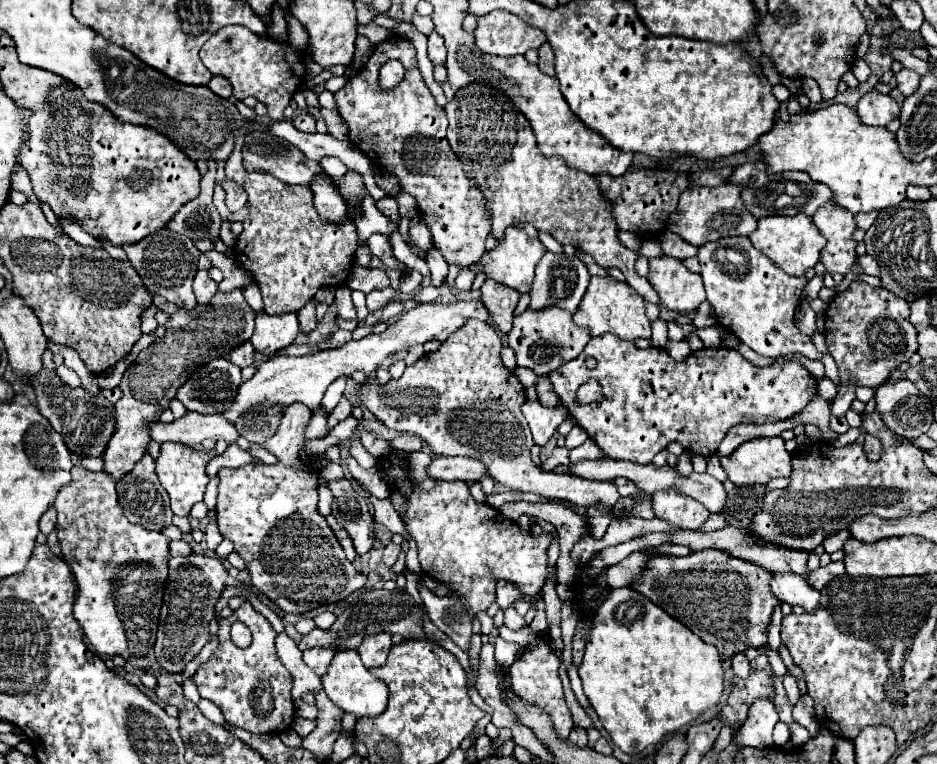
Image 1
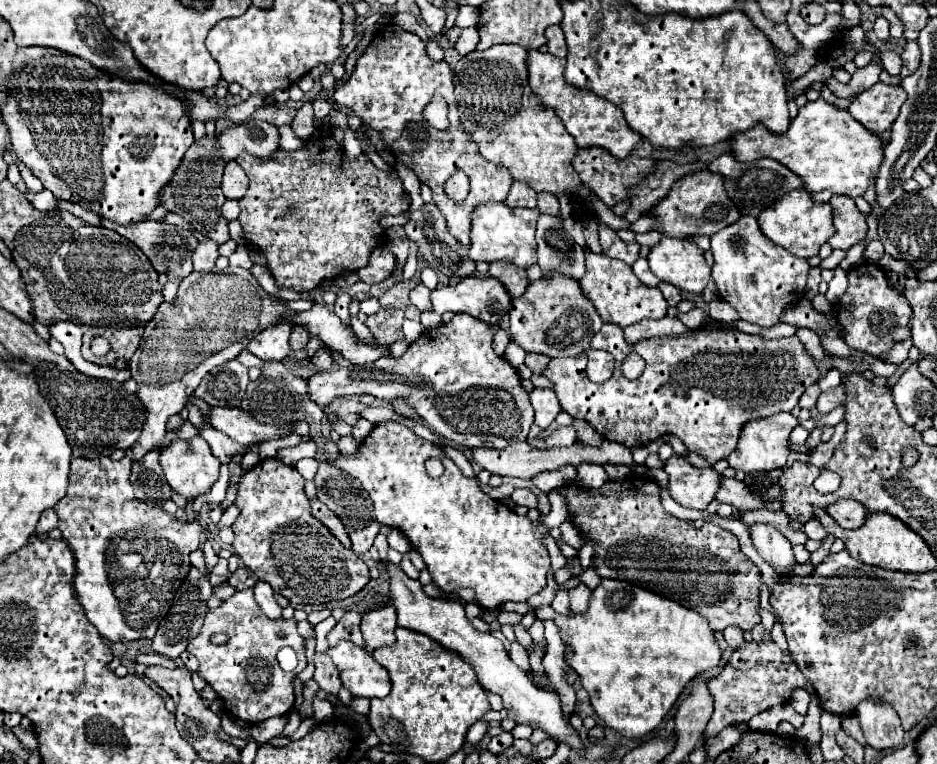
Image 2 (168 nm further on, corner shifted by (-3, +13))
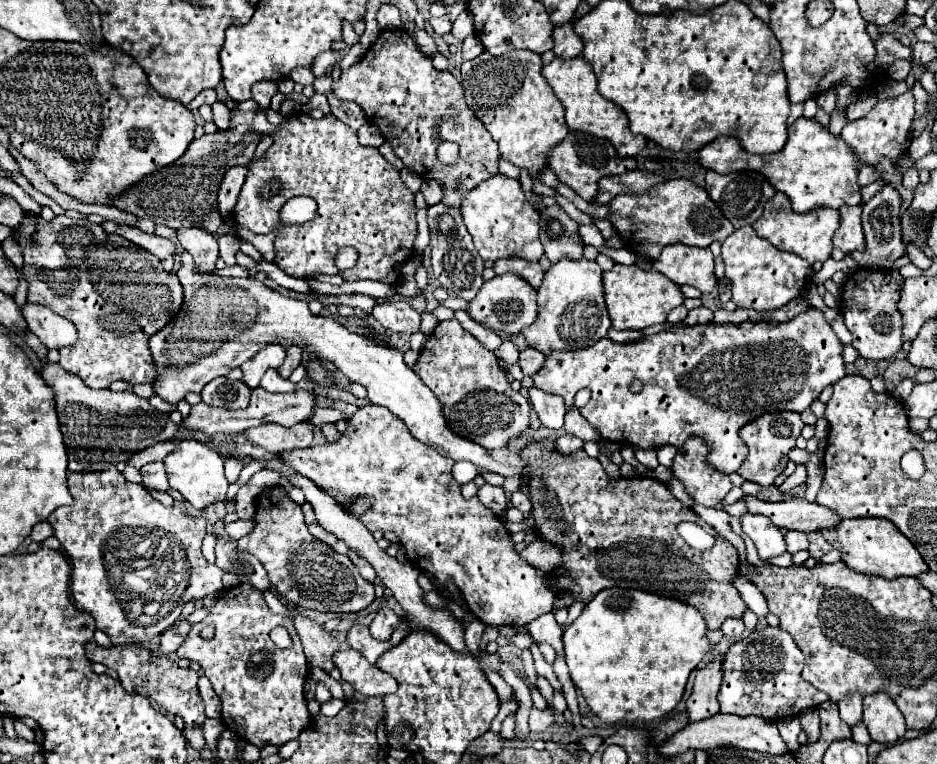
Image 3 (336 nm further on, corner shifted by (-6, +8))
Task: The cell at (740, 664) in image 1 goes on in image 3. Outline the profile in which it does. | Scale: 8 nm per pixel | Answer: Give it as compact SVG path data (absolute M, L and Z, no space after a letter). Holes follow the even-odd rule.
M727 618L721 626L721 632L727 636L727 638L733 638L733 640L739 640L743 636L743 620L737 620L737 618Z

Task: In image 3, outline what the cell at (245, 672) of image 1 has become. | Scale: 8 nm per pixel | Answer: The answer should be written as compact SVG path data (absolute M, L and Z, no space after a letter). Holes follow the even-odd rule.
M239 584L239 586L229 588L229 590L223 590L221 598L211 608L209 616L205 620L201 620L199 624L193 624L187 640L177 650L177 656L193 660L201 666L201 672L209 678L209 682L213 684L213 690L221 698L221 718L223 718L225 726L235 736L239 736L247 742L253 742L259 748L265 744L281 746L281 744L297 738L301 734L301 730L311 722L311 714L307 710L307 702L305 702L305 694L303 694L303 686L305 686L305 678L307 678L307 660L305 660L305 654L301 648L299 634L295 632L291 618L273 614L269 610L269 606L265 604L263 596L249 584ZM205 626L215 628L215 636L211 640L201 638L201 630ZM275 626L285 626L289 630L289 634L293 638L291 648L279 650L271 642L269 632Z

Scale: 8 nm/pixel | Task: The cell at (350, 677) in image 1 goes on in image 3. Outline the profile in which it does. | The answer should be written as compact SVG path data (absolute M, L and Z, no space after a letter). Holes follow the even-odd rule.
M339 650L335 652L333 662L339 668L341 678L361 696L387 696L397 690L397 680L369 664L357 650Z

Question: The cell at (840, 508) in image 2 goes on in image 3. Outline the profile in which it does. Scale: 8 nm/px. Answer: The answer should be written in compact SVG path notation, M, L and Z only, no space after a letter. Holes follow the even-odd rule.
M743 496L747 504L747 512L767 516L775 526L785 530L801 530L815 532L825 528L835 528L841 524L841 516L831 512L831 508L823 508L821 504L807 502L805 498L787 498L783 502L765 502L757 496Z

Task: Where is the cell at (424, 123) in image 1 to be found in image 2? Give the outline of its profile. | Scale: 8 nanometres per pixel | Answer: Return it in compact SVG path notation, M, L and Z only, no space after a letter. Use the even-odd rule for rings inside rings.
M388 23L378 29L378 35L372 39L364 55L356 61L352 77L334 93L334 101L340 105L346 105L354 109L354 113L374 129L382 133L382 139L386 141L386 147L392 151L392 155L406 163L416 177L430 185L434 193L434 201L438 209L448 219L448 227L464 247L470 243L470 227L468 227L468 215L472 215L472 207L476 203L486 201L504 201L510 185L512 175L506 167L494 165L488 159L484 159L476 147L476 143L470 139L470 135L460 127L460 115L458 115L458 103L454 97L454 73L448 63L434 63L424 49L424 41L404 31L402 27ZM434 93L442 93L442 97L448 101L450 107L450 127L444 131L438 131L430 127L422 111L432 99ZM462 169L470 177L470 193L464 201L456 203L446 197L444 193L444 181L456 171Z

